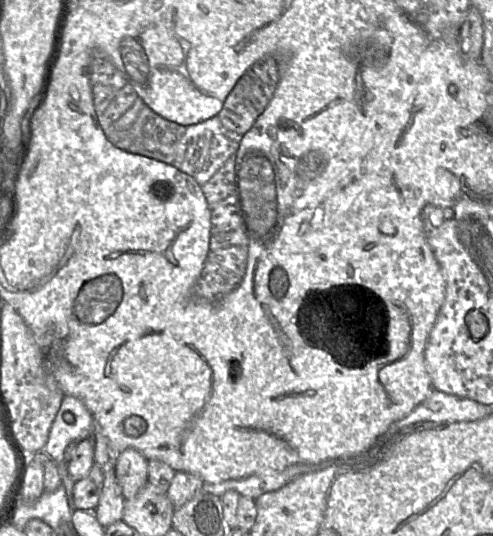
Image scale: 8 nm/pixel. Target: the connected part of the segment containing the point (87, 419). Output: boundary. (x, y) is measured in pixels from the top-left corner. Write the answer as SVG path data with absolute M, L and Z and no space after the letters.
M64 396L43 451L56 464L59 463L57 467L61 485L65 488L71 510L74 510L72 494L75 482L68 474L64 452L72 441L88 439L92 430L93 416L84 403L73 396Z

